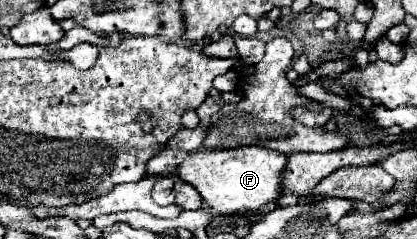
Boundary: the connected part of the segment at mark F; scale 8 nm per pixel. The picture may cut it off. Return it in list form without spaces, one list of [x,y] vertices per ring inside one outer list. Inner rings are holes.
[[[250,145],[236,149],[196,149],[192,153],[184,151],[164,151],[146,163],[148,175],[174,173],[182,181],[194,185],[202,195],[204,203],[222,215],[254,215],[262,213],[268,205],[278,207],[282,197],[282,177],[286,171],[288,157],[274,153],[272,149]]]

